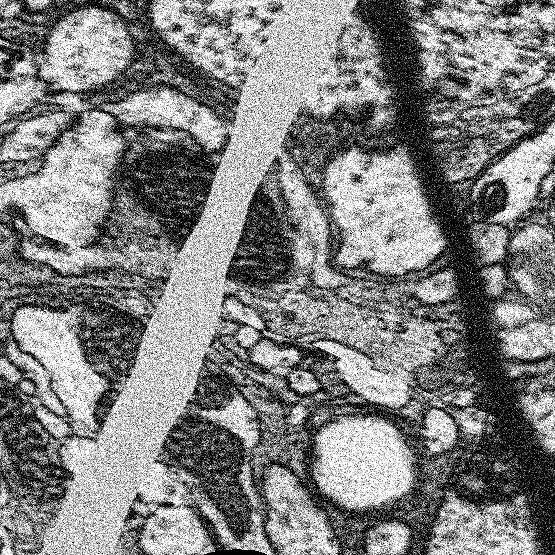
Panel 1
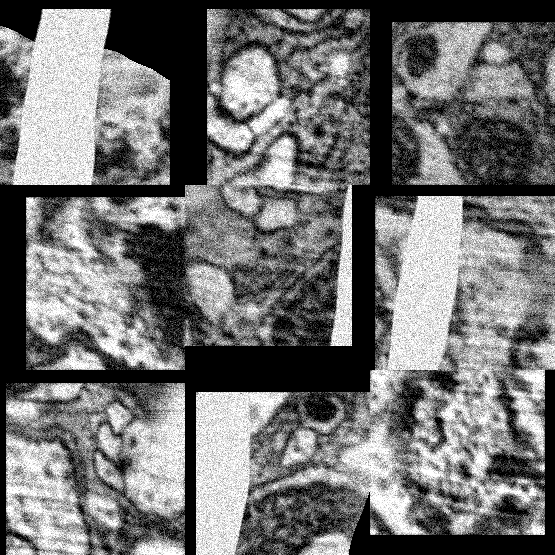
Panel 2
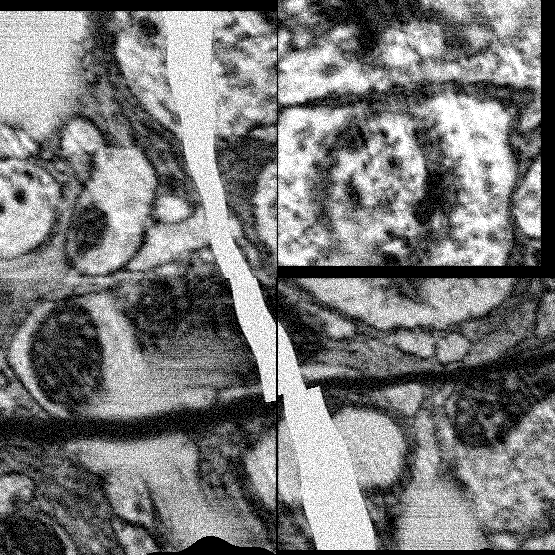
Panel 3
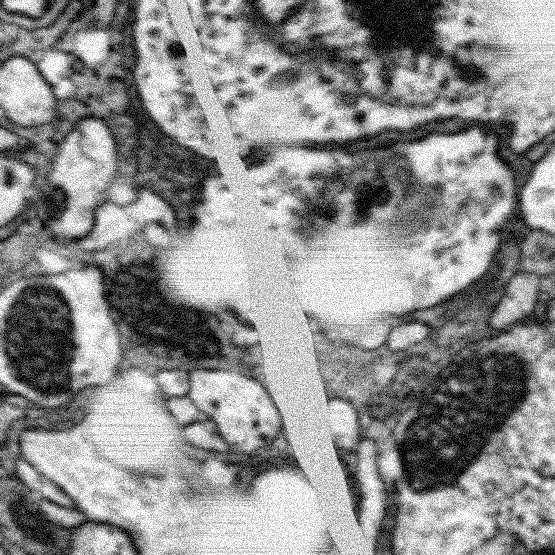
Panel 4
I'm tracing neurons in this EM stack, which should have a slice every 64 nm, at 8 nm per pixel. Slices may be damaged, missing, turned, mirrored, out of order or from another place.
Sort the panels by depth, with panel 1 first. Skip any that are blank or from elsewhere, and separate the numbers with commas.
1, 4, 3, 2

